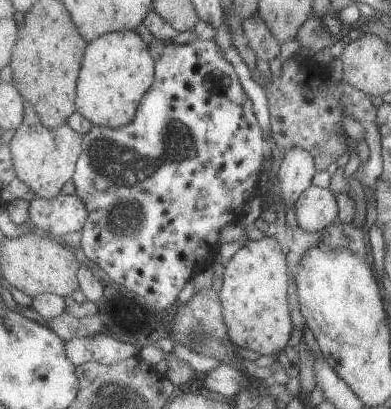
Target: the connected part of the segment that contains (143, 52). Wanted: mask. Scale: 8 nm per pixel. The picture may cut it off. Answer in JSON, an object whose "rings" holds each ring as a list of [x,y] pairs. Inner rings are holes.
{"rings":[[[135,30],[110,32],[89,42],[77,83],[77,111],[96,126],[119,128],[137,117],[142,98],[155,80],[150,45]]]}

